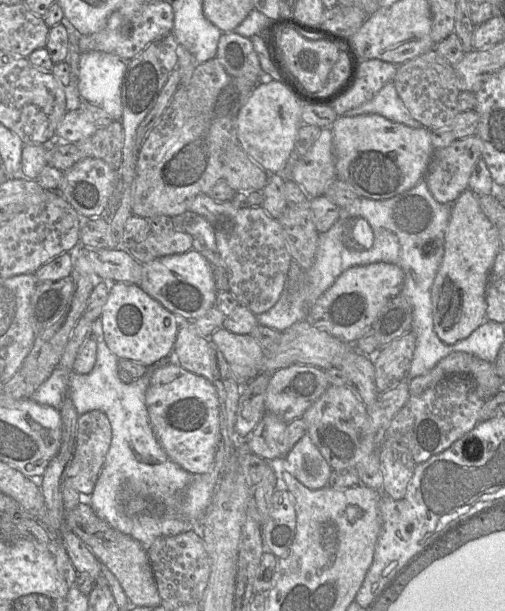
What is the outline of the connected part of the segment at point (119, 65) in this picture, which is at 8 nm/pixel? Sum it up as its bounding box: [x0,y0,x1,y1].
[76,51,127,121]

